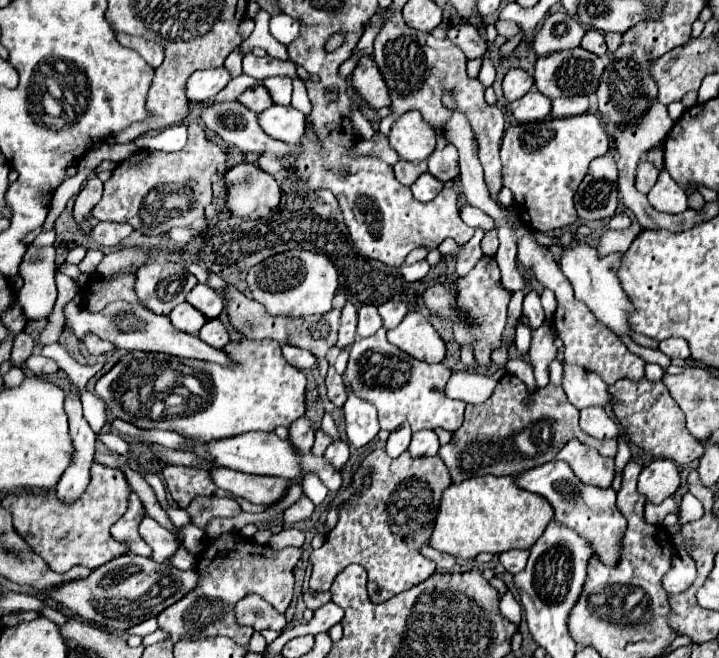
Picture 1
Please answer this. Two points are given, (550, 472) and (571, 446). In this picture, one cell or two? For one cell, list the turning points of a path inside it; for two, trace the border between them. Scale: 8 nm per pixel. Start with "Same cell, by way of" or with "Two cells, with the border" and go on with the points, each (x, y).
Two cells, with the border (556, 458), (570, 466), (575, 478), (578, 478), (579, 482), (599, 488), (602, 487), (602, 489), (612, 486)

